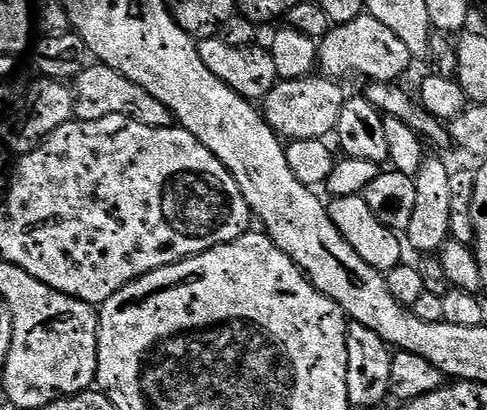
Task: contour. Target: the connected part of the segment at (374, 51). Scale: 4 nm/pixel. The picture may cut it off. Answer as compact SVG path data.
M367 21L339 24L318 45L318 67L322 69L321 74L328 79L338 77L343 71L360 71L374 81L394 81L398 76L404 74L414 62L408 45L400 38L393 38L391 49L382 49L382 39L388 35L388 30L382 24Z

